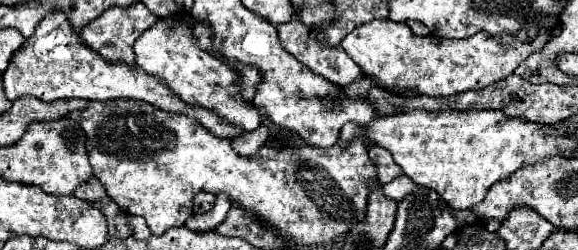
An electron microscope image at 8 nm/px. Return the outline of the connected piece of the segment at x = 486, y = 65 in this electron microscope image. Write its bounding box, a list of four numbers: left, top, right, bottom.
[342,20,550,96]

